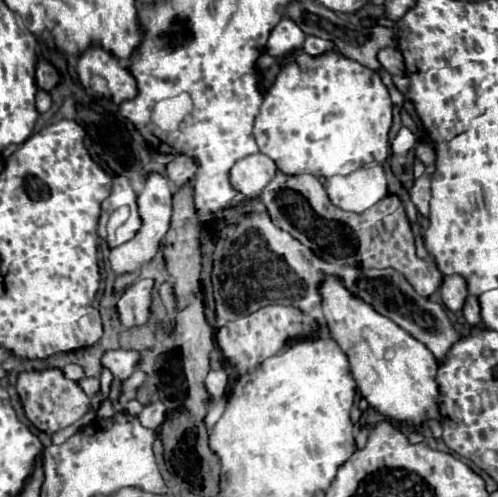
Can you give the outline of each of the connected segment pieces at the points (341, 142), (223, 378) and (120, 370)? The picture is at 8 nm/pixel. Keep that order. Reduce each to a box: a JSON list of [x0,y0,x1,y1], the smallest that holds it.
[[253,51,391,177],[205,369,227,399],[103,349,141,379]]

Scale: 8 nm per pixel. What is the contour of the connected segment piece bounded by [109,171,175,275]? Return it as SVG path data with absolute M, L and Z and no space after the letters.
M149 171L147 173L145 185L143 185L141 193L137 195L137 207L139 207L139 215L141 215L141 221L143 221L141 229L137 231L137 235L131 241L111 249L111 255L109 255L111 267L117 275L139 271L159 251L159 243L169 229L169 219L171 219L171 211L173 211L173 193L175 193L175 189L169 183L165 173L159 173L159 171Z

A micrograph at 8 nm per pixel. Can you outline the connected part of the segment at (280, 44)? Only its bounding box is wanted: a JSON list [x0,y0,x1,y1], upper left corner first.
[267,17,305,59]

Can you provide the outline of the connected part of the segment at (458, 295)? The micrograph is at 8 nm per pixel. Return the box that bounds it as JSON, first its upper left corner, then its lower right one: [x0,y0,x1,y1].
[441,275,467,313]

